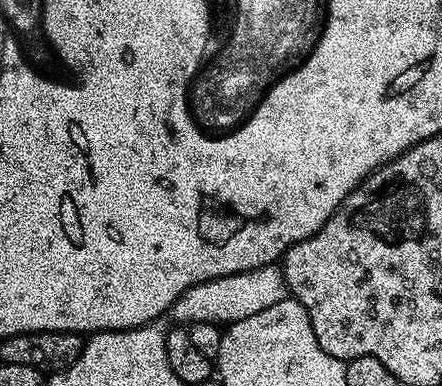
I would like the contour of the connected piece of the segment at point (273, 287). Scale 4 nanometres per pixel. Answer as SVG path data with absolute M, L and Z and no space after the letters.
M278 265L252 269L244 273L232 273L228 277L216 277L212 281L204 281L200 285L192 285L174 303L172 315L179 319L179 324L217 323L229 325L235 319L242 319L242 311L258 313L258 303L284 301L288 298L286 282L282 276L282 268Z

